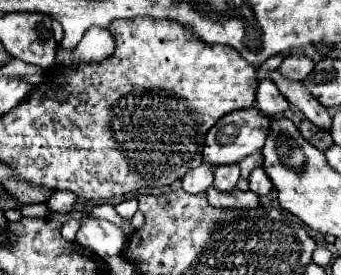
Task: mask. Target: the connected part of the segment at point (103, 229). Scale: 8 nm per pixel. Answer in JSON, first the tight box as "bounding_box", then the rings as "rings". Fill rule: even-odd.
{"bounding_box":[75,213,127,257],"rings":[[[75,213],[75,219],[81,221],[81,229],[77,233],[79,245],[85,249],[91,249],[99,257],[109,257],[109,255],[119,255],[127,241],[121,229],[109,221],[97,221],[91,219],[83,213]]]}

